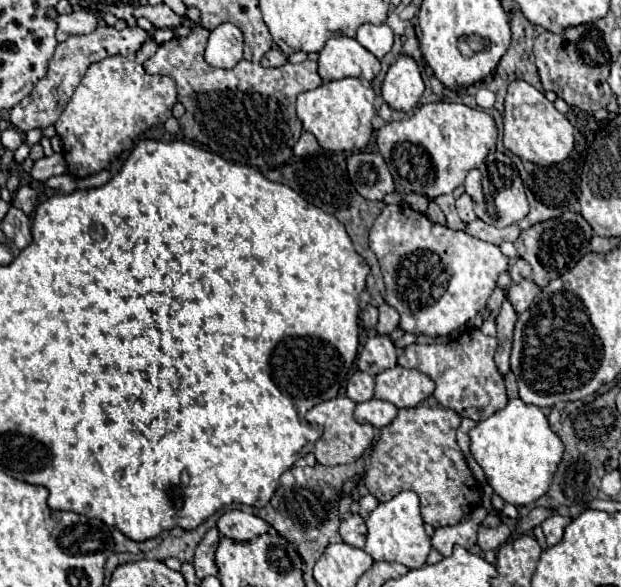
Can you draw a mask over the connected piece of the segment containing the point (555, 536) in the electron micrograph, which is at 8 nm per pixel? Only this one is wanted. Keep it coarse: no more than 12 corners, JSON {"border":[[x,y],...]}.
{"border":[[554,514],[542,522],[546,544],[554,546],[562,540],[566,518]]}

